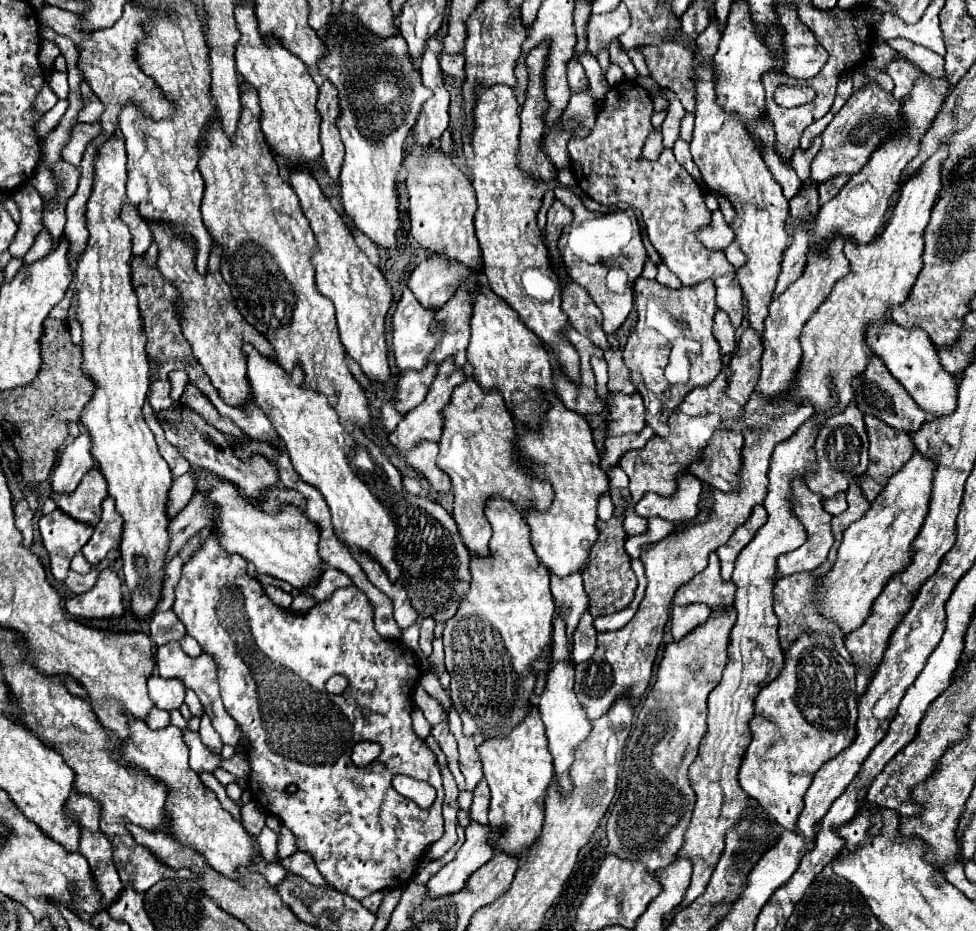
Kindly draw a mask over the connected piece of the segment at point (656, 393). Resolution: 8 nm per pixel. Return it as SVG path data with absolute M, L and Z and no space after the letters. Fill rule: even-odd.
M637 278L635 308L639 312L639 322L627 338L623 362L631 370L631 382L645 400L647 424L657 436L667 436L667 420L679 408L683 398L693 388L709 384L723 370L723 356L711 334L717 310L713 282L671 290L657 280Z

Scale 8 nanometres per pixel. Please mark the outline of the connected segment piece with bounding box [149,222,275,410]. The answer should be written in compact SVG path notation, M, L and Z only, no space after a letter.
M149 222L149 226L151 226L153 238L159 246L159 258L157 258L159 272L169 282L173 282L181 292L179 294L179 310L181 310L181 318L183 318L183 334L187 336L187 340L193 346L193 356L203 366L205 374L211 378L211 384L217 388L219 396L229 406L245 410L245 404L253 404L255 398L253 398L253 390L251 390L251 384L247 378L247 362L245 362L247 356L243 352L243 344L253 344L255 348L259 348L259 354L269 358L269 360L275 360L273 346L269 344L269 340L265 340L265 336L261 336L261 332L257 332L237 312L231 290L219 272L221 248L213 246L207 276L203 278L195 270L193 246L189 240L175 236L163 224L151 224Z

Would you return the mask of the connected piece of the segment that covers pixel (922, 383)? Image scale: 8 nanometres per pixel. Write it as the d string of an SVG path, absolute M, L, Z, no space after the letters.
M893 320L873 322L867 326L867 346L877 354L887 370L905 386L909 396L929 414L947 416L957 408L957 384L951 374L947 374L935 354L935 344L929 340L929 334L921 328L903 328Z

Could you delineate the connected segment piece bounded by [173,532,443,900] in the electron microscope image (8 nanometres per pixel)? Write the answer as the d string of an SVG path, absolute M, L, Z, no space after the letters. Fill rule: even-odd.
M209 532L209 536L201 542L201 546L193 552L193 556L189 558L187 564L183 564L183 572L181 572L181 580L175 586L175 604L173 604L173 612L179 616L179 620L185 624L187 634L193 636L203 652L211 654L217 668L219 668L219 686L221 686L221 698L223 698L223 706L225 710L235 718L235 722L241 726L241 730L247 734L249 738L249 762L251 762L251 776L249 776L249 786L251 786L251 794L253 800L257 804L261 804L263 810L275 814L283 826L291 828L291 832L297 836L297 848L311 852L321 874L325 876L325 880L337 888L339 892L345 892L349 896L353 896L355 900L361 900L373 892L379 890L391 890L403 884L405 878L411 878L415 868L419 866L419 862L423 860L427 848L437 842L443 836L443 816L441 816L441 804L443 804L443 784L441 784L441 772L439 772L439 764L435 760L435 754L427 748L427 744L417 738L417 734L413 732L411 726L411 710L413 704L409 700L409 692L413 692L413 688L417 686L419 678L421 678L421 666L415 658L415 652L411 656L409 648L405 648L405 644L401 644L399 640L385 640L381 636L377 636L375 628L373 628L373 608L369 608L369 600L367 596L357 588L357 586L349 586L349 588L339 588L337 592L333 592L333 596L321 604L315 604L311 610L303 612L303 614L289 614L289 610L283 610L279 606L275 606L267 594L263 592L263 586L255 580L247 576L247 560L243 560L237 554L229 554L225 552L225 548L221 546L221 538L215 532ZM333 674L347 674L349 678L349 686L345 688L343 694L333 696L327 694L323 684L327 682L327 678L331 678ZM357 742L377 742L381 744L383 752L377 758L377 762L373 766L367 768L357 768L351 764L351 750L353 744ZM395 774L407 774L415 780L423 780L427 784L431 784L437 790L437 798L429 808L419 808L413 800L403 798L401 794L397 794L391 786L391 778ZM289 784L295 784L299 788L297 794L289 796L285 794L285 788Z

